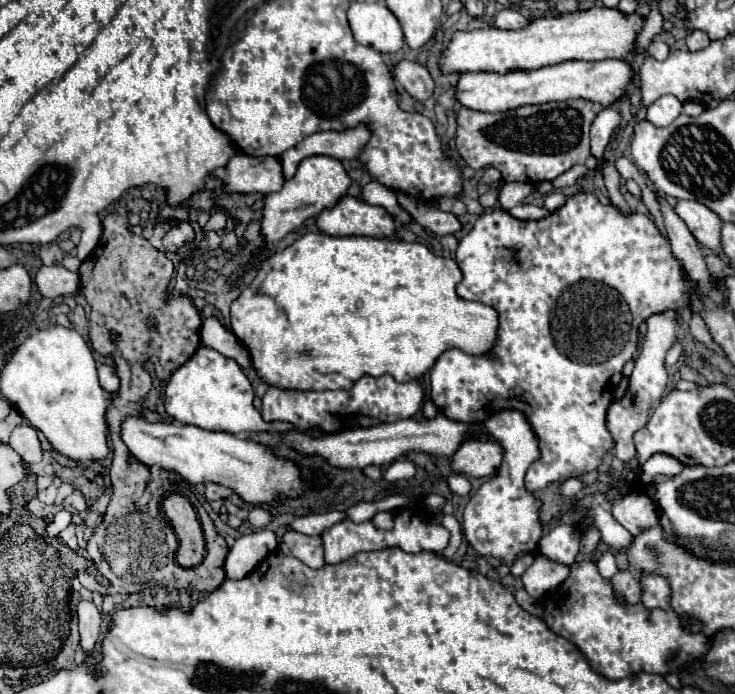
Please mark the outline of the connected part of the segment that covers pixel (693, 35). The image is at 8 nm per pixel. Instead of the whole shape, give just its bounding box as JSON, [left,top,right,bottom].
[687,30,711,52]

